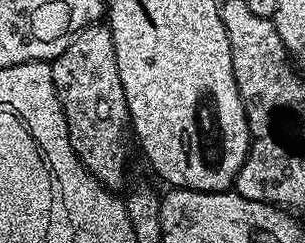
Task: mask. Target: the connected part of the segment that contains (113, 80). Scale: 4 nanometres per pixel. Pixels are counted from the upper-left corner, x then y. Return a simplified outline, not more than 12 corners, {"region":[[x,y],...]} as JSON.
{"region":[[113,34],[75,36],[52,64],[75,153],[124,185],[130,121]]}

